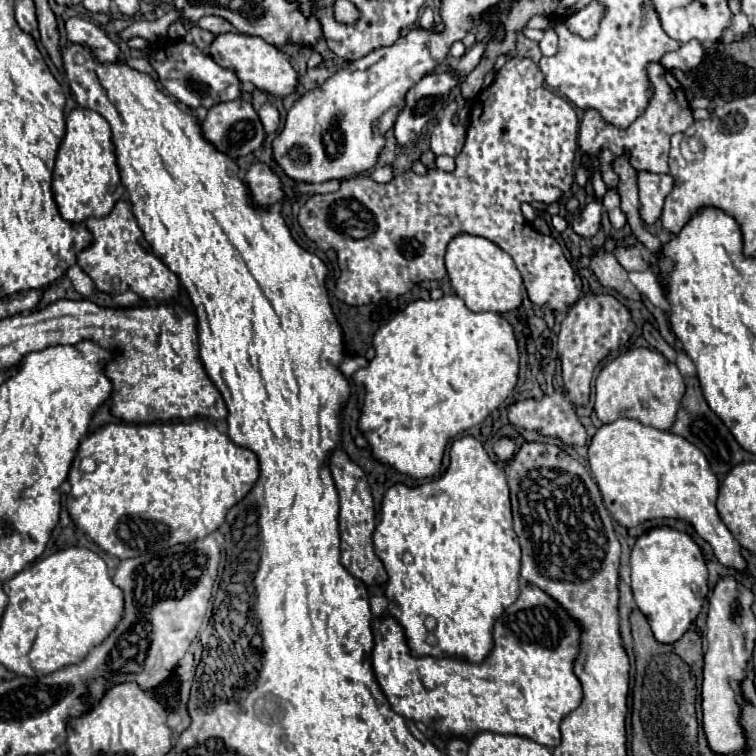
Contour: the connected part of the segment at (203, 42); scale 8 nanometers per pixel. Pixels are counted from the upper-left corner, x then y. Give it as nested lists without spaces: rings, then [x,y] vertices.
[[[190,25],[188,29],[188,39],[202,51],[208,51],[208,45],[212,43],[214,35],[210,31],[204,31],[204,29],[198,29],[198,25]]]

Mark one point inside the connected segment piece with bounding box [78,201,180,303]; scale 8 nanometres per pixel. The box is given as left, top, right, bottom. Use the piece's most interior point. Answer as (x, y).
(120, 251)

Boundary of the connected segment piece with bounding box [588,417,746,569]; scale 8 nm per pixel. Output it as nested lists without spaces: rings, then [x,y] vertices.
[[[622,417],[622,419],[616,419],[614,423],[602,425],[594,433],[594,437],[588,445],[588,463],[590,463],[590,471],[596,479],[596,483],[600,487],[604,505],[610,511],[610,515],[616,519],[618,525],[630,529],[630,527],[636,527],[648,519],[660,519],[660,517],[684,519],[696,529],[696,533],[702,539],[706,539],[712,545],[714,555],[720,563],[734,567],[734,569],[746,567],[740,545],[736,543],[732,533],[726,529],[726,525],[720,521],[718,511],[716,511],[718,479],[710,471],[710,465],[708,465],[704,453],[696,445],[690,445],[684,437],[642,425],[636,419]]]

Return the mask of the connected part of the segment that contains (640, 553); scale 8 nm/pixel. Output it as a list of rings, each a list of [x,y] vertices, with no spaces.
[[[654,527],[636,539],[630,553],[630,567],[636,605],[646,615],[654,637],[660,643],[678,641],[698,617],[708,593],[708,569],[700,547],[688,533],[670,527]]]

